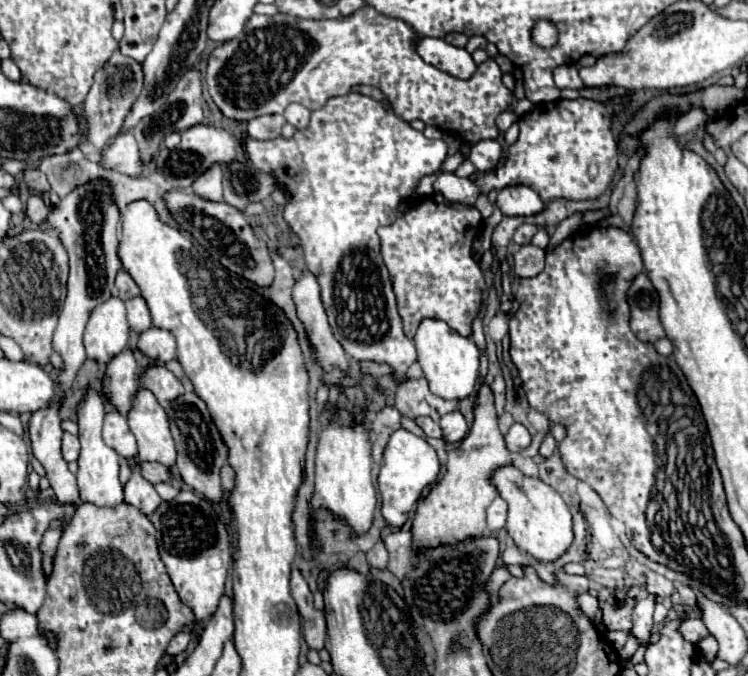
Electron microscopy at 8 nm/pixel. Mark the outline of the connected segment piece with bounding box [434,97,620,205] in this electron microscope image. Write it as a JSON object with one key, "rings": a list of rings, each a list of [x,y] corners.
{"rings":[[[582,97],[576,101],[560,99],[552,103],[540,103],[518,121],[520,137],[516,139],[516,143],[508,147],[510,157],[506,157],[502,167],[478,175],[476,181],[460,179],[454,173],[440,173],[438,179],[434,181],[434,191],[444,195],[450,203],[460,203],[460,205],[474,205],[480,191],[488,193],[492,189],[504,189],[508,185],[526,185],[532,191],[536,191],[542,201],[552,201],[558,197],[578,199],[578,201],[600,197],[610,187],[610,181],[614,179],[616,173],[616,141],[610,131],[610,115],[618,111],[618,103],[620,99],[614,99],[612,105],[602,105]]]}

